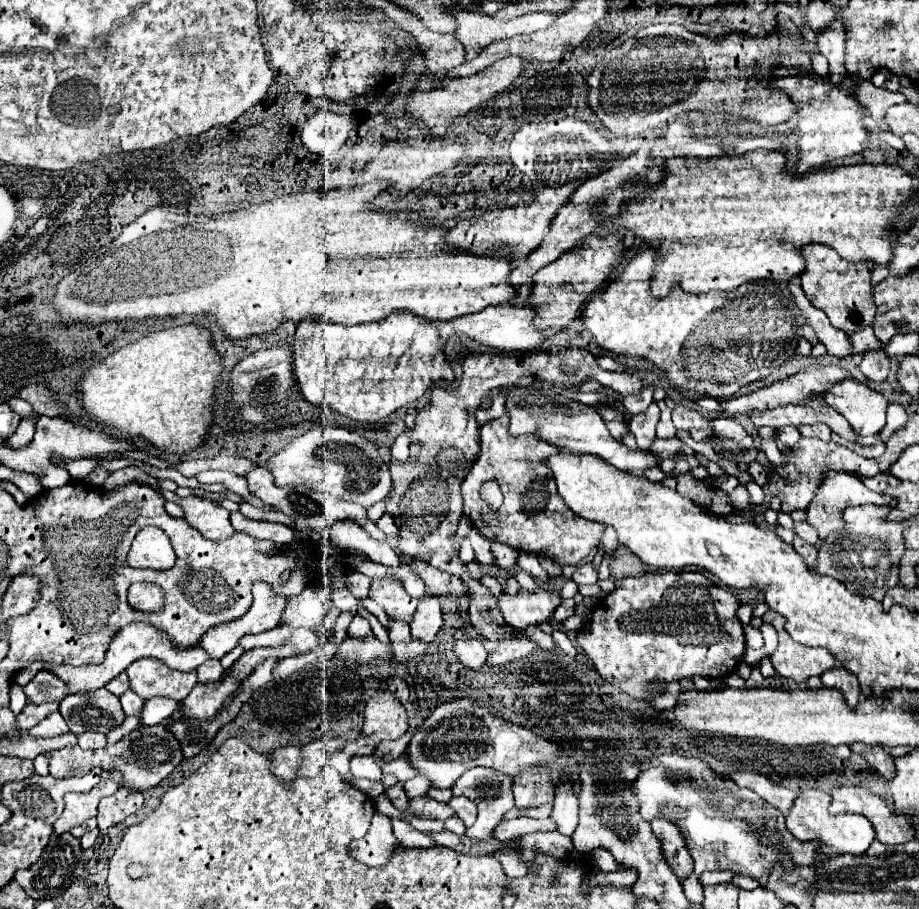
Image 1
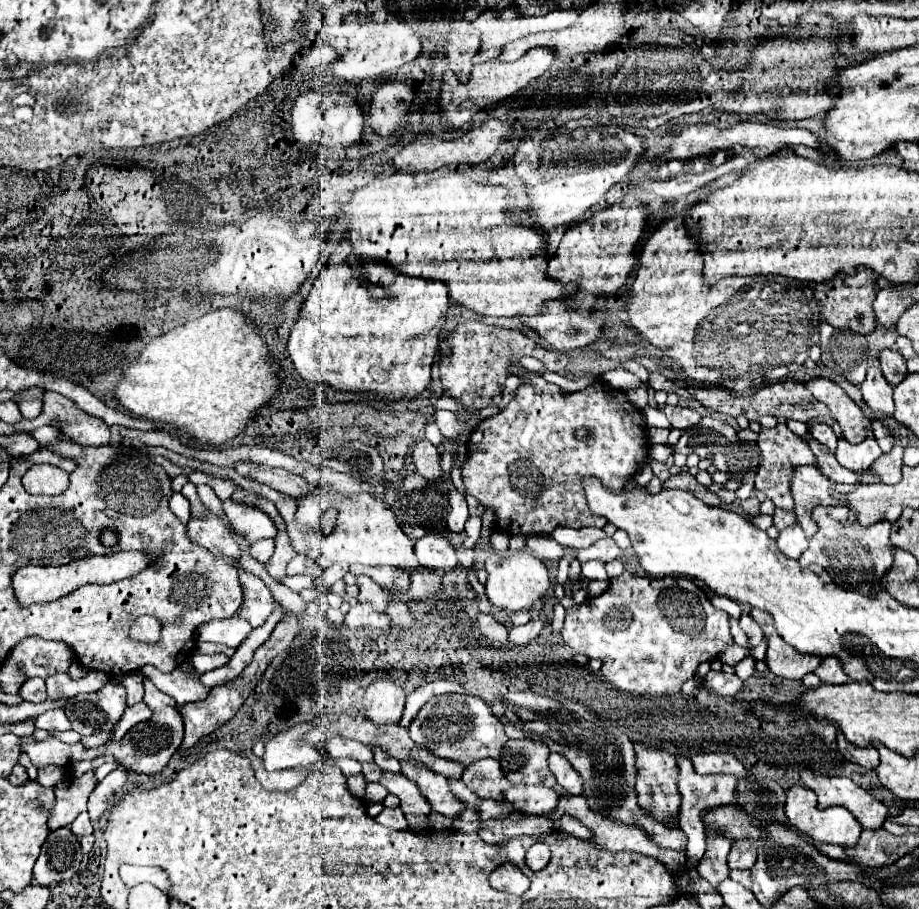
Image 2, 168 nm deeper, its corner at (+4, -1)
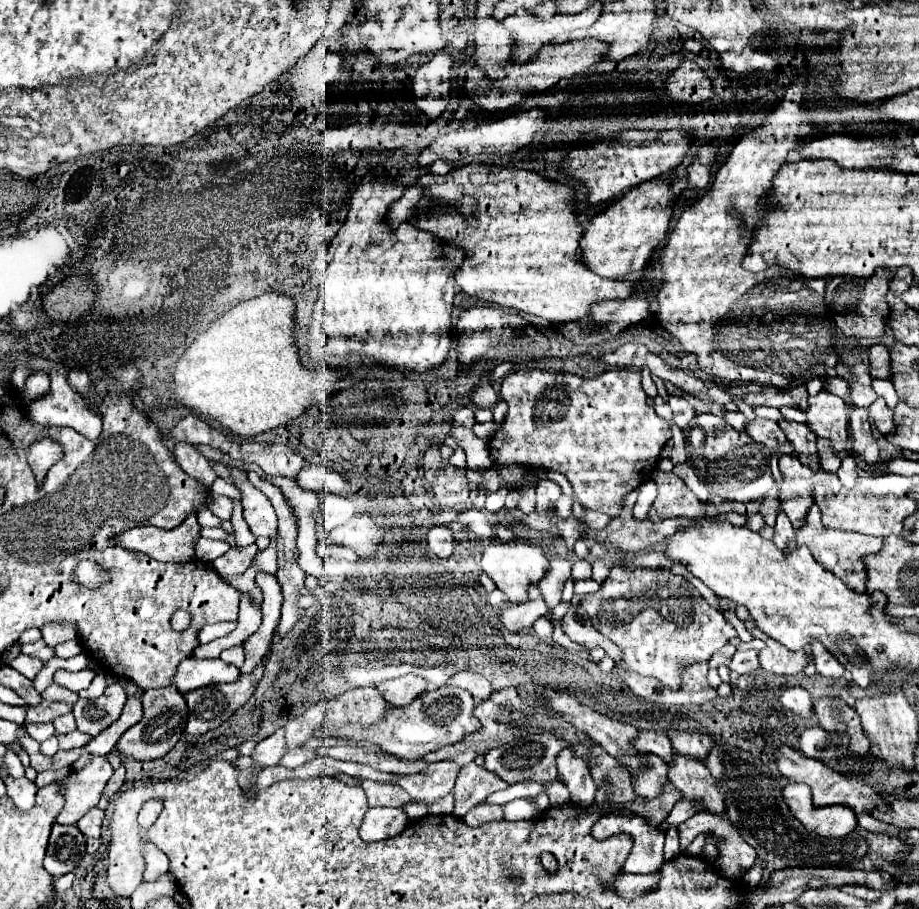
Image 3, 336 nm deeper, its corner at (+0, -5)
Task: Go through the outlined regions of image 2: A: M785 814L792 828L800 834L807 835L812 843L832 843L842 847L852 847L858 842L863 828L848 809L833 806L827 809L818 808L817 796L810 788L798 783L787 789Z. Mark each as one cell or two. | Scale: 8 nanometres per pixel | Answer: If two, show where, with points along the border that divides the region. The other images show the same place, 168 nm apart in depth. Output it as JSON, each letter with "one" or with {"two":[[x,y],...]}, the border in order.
{"A":"one"}

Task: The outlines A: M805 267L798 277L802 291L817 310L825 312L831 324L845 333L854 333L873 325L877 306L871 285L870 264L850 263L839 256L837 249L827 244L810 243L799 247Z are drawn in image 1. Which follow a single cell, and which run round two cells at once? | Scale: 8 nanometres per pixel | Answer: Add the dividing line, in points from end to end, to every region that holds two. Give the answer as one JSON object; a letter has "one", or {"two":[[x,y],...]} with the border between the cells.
{"A":"one"}

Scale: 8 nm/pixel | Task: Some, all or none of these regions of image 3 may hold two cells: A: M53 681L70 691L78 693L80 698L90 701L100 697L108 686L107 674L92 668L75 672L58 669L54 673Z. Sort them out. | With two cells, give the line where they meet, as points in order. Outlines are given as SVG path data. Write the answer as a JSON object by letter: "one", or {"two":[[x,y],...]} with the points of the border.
{"A":{"two":[[98,671],[88,686],[77,692]]}}

